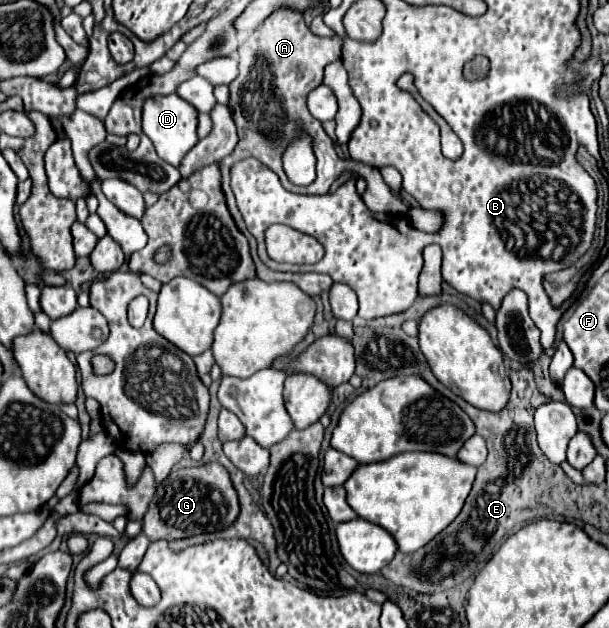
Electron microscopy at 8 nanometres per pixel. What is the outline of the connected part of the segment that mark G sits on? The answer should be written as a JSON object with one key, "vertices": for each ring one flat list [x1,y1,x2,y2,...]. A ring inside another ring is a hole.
{"vertices":[[219,462,171,472,155,490,143,518,143,534,151,540,181,540,197,534,213,534,229,528,239,518,239,498,231,484,229,472]]}

